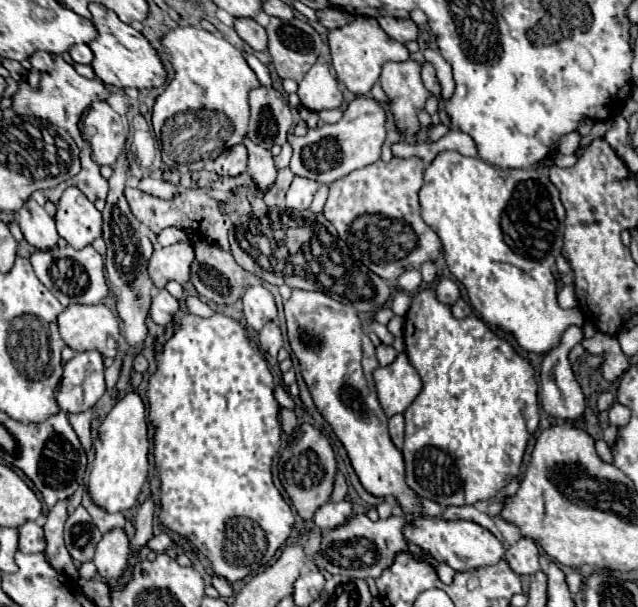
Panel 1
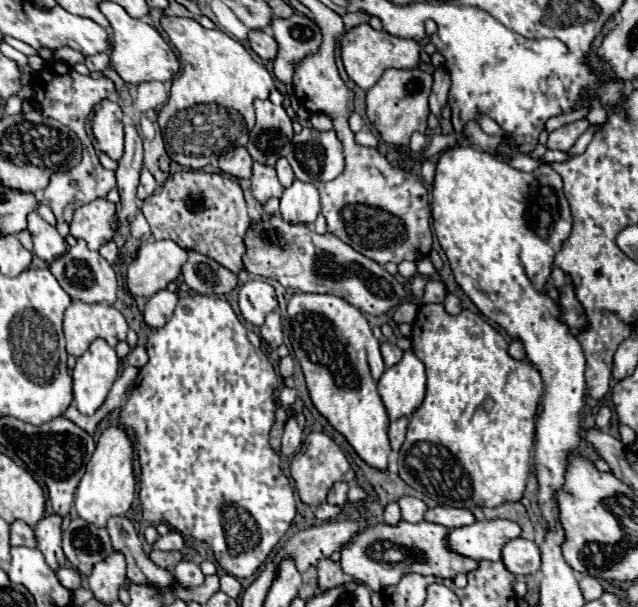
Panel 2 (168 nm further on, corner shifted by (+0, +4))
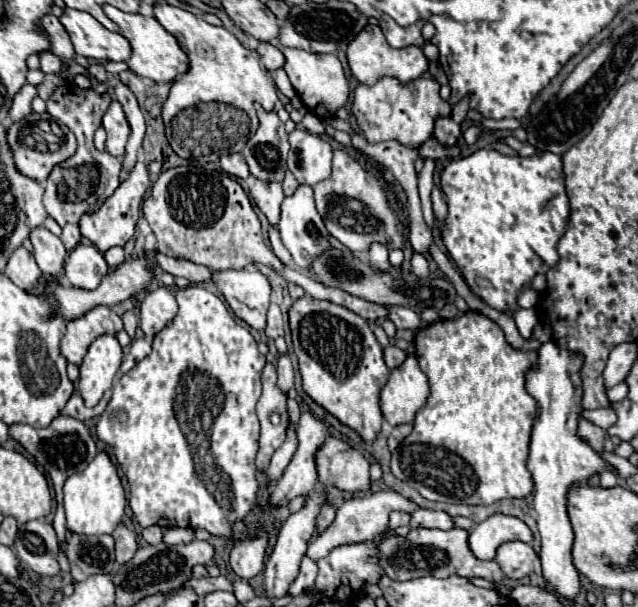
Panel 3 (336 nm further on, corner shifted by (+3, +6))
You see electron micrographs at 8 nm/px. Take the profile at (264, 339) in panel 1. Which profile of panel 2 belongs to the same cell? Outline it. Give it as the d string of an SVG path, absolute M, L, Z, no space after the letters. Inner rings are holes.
M271 312L265 318L265 324L261 326L261 338L271 346L277 348L283 344L283 332L281 332L281 320L279 320L279 312Z

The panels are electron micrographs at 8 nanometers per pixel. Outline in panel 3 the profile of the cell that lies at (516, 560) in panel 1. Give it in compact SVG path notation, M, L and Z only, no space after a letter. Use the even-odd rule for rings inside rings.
M504 542L496 552L496 562L512 580L526 578L534 568L536 552L526 542Z

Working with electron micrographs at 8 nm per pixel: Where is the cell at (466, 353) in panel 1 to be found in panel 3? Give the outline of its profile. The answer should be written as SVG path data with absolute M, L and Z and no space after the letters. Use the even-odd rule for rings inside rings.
M468 312L468 314L462 314L462 316L454 318L454 320L438 320L438 322L430 324L428 328L418 330L414 344L416 344L416 358L420 362L420 368L422 368L422 372L430 380L430 398L428 398L428 404L418 412L418 416L414 420L412 434L408 438L404 438L404 442L392 452L392 474L398 480L408 482L424 498L438 500L438 502L488 506L488 504L498 502L502 498L526 498L534 490L534 482L532 482L532 476L530 476L530 472L526 468L526 460L528 460L530 432L532 432L532 426L534 426L534 418L536 418L538 406L536 406L536 400L526 390L524 374L528 372L528 366L532 366L532 362L536 362L536 350L518 350L518 348L512 348L506 342L502 328L496 322L492 322L488 316L480 314L480 312Z

